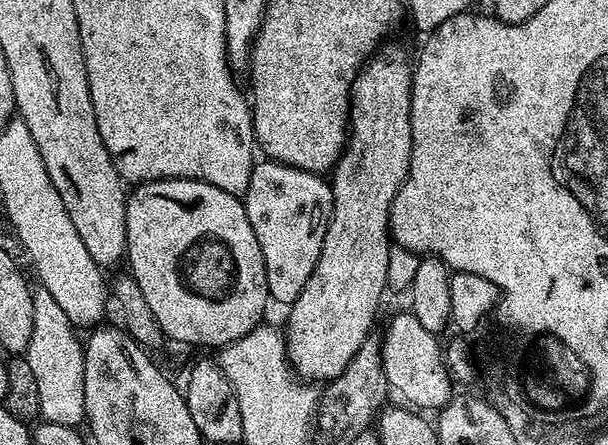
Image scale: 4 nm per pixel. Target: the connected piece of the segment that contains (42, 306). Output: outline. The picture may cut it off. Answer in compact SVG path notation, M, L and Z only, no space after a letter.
M42 287L32 292L33 335L25 354L29 368L41 391L39 417L45 421L79 427L85 421L85 379L83 378L83 341L69 315L61 311L57 299Z

